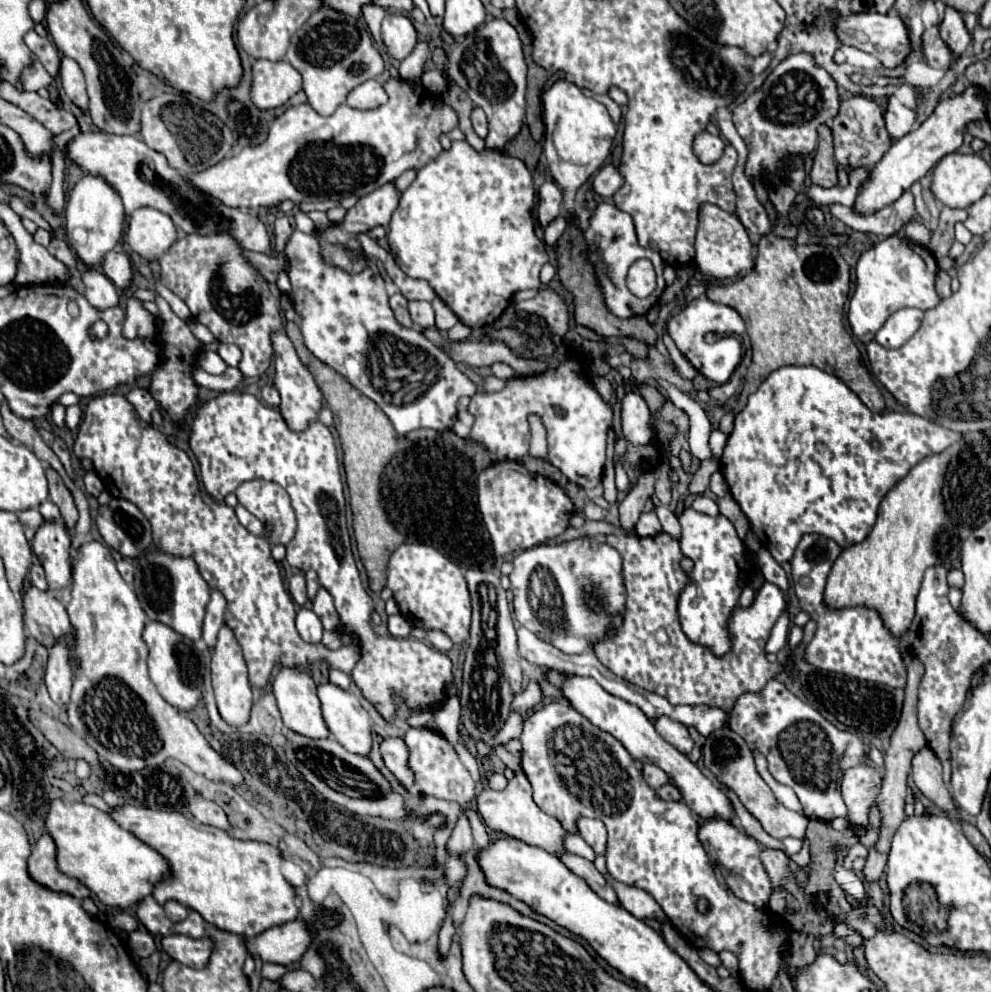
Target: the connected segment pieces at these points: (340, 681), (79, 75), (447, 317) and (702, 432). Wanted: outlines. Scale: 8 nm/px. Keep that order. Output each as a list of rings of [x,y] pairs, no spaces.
[[[331,670],[331,672],[329,672],[329,680],[331,680],[335,686],[343,688],[343,690],[347,690],[349,684],[351,684],[349,674],[345,674],[345,672],[341,672],[341,670]]]
[[[61,58],[61,70],[59,70],[59,76],[61,76],[61,86],[63,86],[63,92],[71,98],[71,102],[75,106],[79,106],[83,112],[87,110],[87,90],[85,90],[85,78],[83,78],[83,72],[79,70],[79,64],[71,58]]]
[[[441,298],[433,300],[433,310],[435,310],[435,316],[437,316],[437,328],[439,330],[449,330],[451,326],[455,326],[459,322],[457,314]]]
[[[657,378],[657,382],[659,382],[661,388],[665,388],[665,392],[671,398],[671,402],[689,416],[689,422],[691,422],[691,430],[689,430],[691,454],[695,458],[699,458],[699,460],[707,460],[709,456],[713,456],[713,452],[709,448],[709,434],[711,434],[713,428],[711,428],[711,422],[709,422],[705,410],[695,400],[691,400],[689,396],[685,396],[679,388],[675,388],[673,384],[669,384],[667,380]]]

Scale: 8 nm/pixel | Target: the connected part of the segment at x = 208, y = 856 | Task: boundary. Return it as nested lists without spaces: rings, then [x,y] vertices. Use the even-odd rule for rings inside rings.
[[[123,804],[121,810],[113,812],[115,822],[119,822],[125,830],[133,832],[139,840],[153,846],[159,854],[163,854],[171,864],[171,878],[155,886],[153,898],[163,906],[167,900],[183,902],[187,908],[197,910],[209,924],[235,932],[241,936],[259,936],[267,928],[281,926],[285,922],[291,922],[297,918],[299,908],[295,906],[295,890],[281,874],[281,862],[283,854],[279,848],[255,842],[255,840],[239,840],[231,838],[225,830],[195,822],[176,810],[151,810],[143,804]]]

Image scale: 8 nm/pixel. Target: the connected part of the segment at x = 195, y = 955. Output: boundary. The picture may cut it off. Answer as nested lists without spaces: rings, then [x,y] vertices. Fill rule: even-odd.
[[[171,934],[171,936],[163,936],[161,948],[173,960],[177,960],[185,966],[191,966],[191,968],[207,966],[209,956],[211,956],[211,940],[207,940],[207,938],[195,940],[195,938],[187,938],[181,934]]]

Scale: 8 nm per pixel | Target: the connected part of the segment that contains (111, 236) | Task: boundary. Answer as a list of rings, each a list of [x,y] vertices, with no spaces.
[[[83,174],[83,178],[71,190],[65,206],[67,244],[87,268],[99,268],[105,260],[105,254],[121,240],[123,218],[125,214],[123,204],[119,202],[119,194],[115,194],[115,190],[111,190],[103,178],[91,178],[91,174]]]

